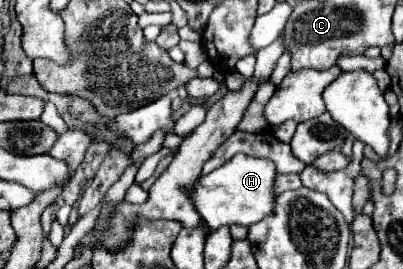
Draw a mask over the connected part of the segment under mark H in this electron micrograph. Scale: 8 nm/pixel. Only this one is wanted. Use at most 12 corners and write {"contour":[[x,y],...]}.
{"contour":[[235,155],[185,193],[211,231],[273,209],[271,161]]}

